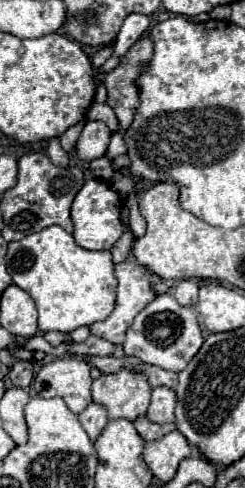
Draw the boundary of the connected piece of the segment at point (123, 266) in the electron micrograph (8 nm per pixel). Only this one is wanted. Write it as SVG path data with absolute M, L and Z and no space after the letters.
M125 260L115 264L115 278L117 278L117 302L115 310L109 314L107 320L91 324L91 334L103 340L118 345L125 342L127 328L131 326L135 316L155 300L155 290L151 288L145 270L133 262Z

